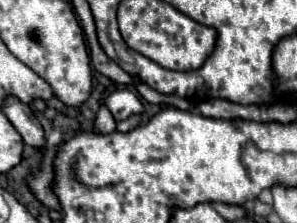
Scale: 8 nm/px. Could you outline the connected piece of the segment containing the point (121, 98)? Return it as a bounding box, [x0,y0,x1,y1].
[105,88,144,121]

